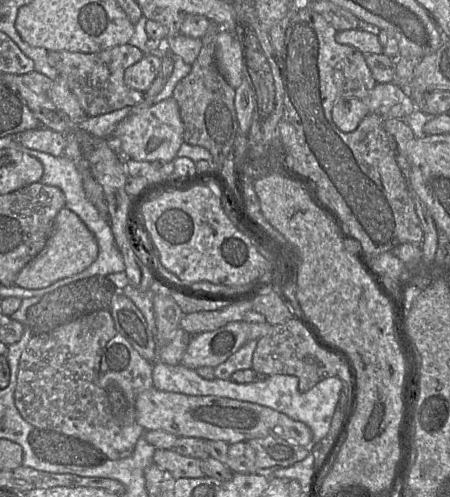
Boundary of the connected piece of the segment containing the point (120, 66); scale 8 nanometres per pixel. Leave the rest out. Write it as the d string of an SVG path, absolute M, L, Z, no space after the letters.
M124 44L96 53L50 51L47 61L60 77L65 78L68 88L87 116L95 117L124 107L133 107L144 100L144 93L129 88L124 82L125 70L139 62L143 56L137 47Z

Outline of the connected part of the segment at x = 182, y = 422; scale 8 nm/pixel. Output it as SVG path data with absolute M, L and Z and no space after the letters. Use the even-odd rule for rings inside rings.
M152 387L139 393L135 401L136 421L145 431L164 430L177 437L222 440L228 444L273 436L304 447L313 444L313 433L303 422L259 404L217 396L191 396Z

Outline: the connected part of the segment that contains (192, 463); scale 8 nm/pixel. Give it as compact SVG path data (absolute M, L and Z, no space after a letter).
M156 449L153 462L175 480L205 476L200 466L200 459L180 455L172 449Z

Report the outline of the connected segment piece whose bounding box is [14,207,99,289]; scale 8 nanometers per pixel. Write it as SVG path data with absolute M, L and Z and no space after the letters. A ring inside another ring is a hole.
M64 207L55 218L53 232L45 247L21 269L14 284L25 289L48 287L88 268L98 253L99 247L92 232L74 212Z

